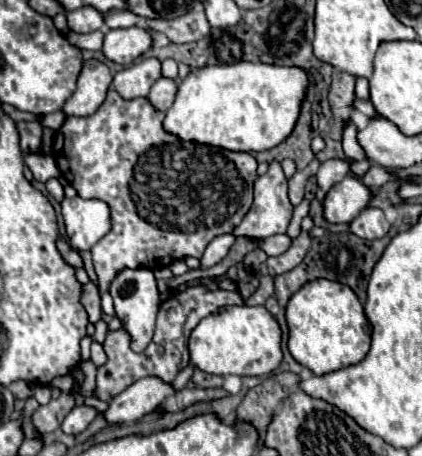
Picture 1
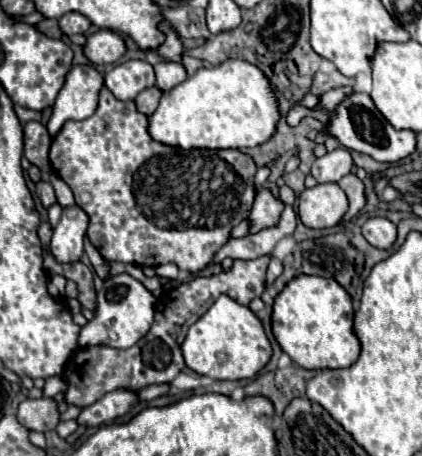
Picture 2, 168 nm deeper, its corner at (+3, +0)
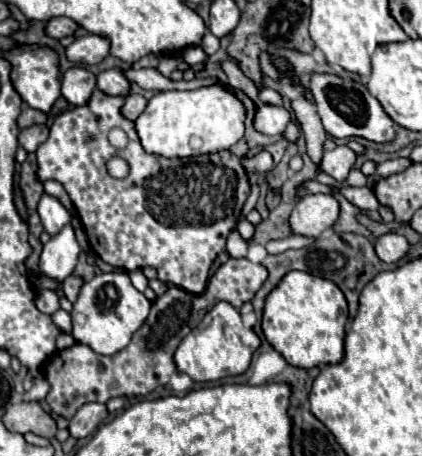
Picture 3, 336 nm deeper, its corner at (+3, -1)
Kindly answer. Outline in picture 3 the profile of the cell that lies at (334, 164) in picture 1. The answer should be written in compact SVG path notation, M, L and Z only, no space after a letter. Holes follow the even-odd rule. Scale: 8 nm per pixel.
M337 146L335 150L323 154L319 170L333 176L337 182L345 182L355 160L357 160L357 156L349 146Z

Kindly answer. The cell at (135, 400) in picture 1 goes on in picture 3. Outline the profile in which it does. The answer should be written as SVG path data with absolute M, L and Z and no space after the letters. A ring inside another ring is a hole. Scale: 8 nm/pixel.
M91 402L91 404L85 404L83 408L79 408L79 412L71 418L71 424L69 424L69 432L73 438L85 438L89 436L91 432L97 430L97 426L109 416L109 410L105 404L99 404L99 402Z

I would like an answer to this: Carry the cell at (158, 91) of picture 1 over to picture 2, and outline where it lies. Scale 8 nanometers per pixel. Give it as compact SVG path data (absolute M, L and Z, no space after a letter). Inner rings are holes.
M149 87L149 89L141 91L141 93L135 97L137 111L143 113L143 115L151 115L151 113L157 109L159 99L161 99L161 91L159 91L157 87Z

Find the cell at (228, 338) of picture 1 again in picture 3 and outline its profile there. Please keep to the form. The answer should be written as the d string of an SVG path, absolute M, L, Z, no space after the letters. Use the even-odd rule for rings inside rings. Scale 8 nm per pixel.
M217 302L205 314L201 324L181 340L179 348L175 350L175 364L179 372L191 376L195 382L215 382L227 376L243 374L259 346L259 336L251 328L243 326L241 314L229 302Z

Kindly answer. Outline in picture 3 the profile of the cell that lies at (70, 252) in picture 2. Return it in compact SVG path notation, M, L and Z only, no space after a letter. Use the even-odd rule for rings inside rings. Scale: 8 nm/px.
M67 224L43 246L39 268L49 278L65 280L75 270L79 254L81 246L75 238L75 228Z

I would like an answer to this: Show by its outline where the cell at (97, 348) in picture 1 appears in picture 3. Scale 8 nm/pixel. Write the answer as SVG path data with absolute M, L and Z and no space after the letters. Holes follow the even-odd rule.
M97 274L91 282L85 282L77 302L73 304L73 338L91 346L97 354L115 354L123 350L133 334L143 326L149 316L151 302L131 284L127 274Z

